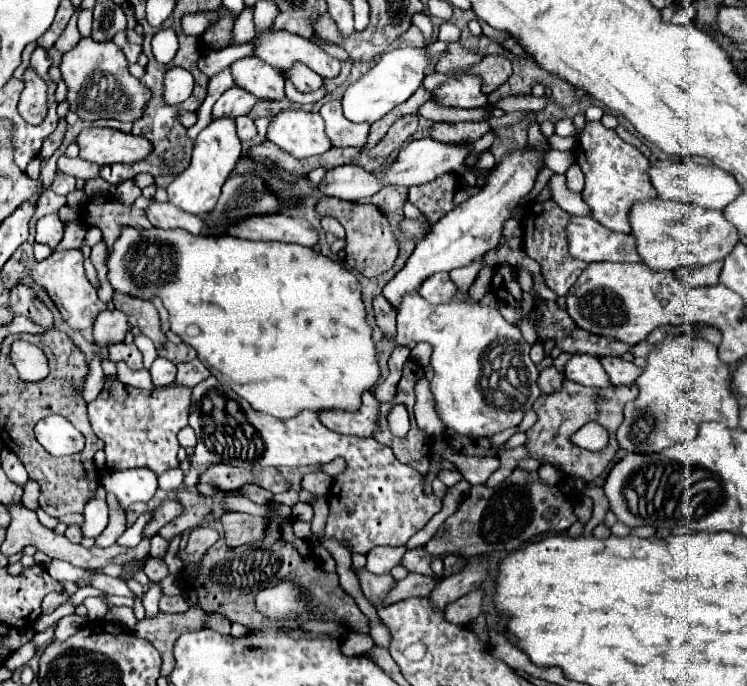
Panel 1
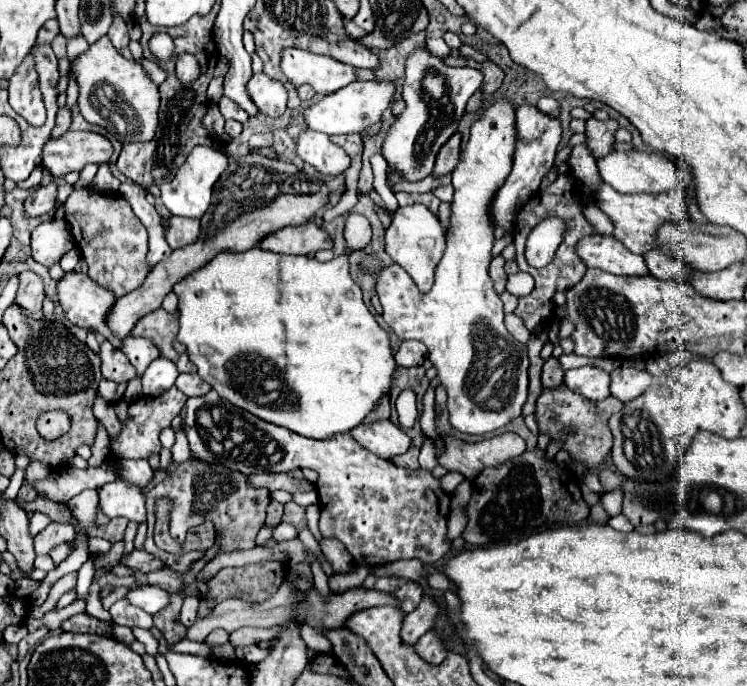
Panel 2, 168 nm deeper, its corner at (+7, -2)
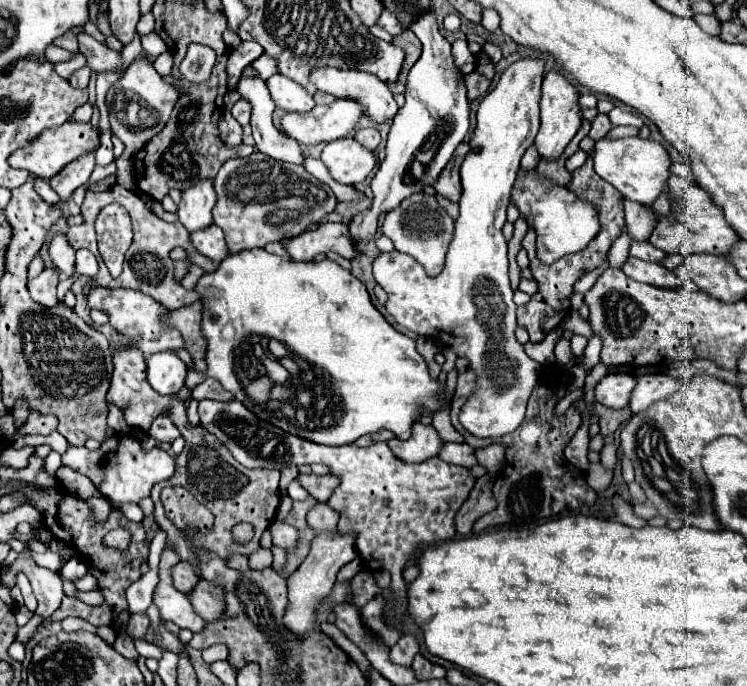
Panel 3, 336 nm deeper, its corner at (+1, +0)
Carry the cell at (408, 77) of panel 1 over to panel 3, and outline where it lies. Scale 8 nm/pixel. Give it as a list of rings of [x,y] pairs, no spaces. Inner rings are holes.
[[[337,97],[333,103],[315,105],[307,113],[283,115],[281,129],[299,143],[317,145],[351,135],[363,115],[363,105],[359,101]]]

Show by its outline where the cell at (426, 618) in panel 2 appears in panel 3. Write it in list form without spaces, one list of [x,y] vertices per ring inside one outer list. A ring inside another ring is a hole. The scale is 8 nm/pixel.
[[[407,633],[391,647],[391,659],[397,665],[411,665],[411,661],[413,661],[417,651],[419,651],[417,635],[415,633]]]

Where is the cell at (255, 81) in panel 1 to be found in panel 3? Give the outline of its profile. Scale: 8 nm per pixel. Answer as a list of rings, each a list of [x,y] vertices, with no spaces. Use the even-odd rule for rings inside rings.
[[[277,73],[277,75],[269,77],[265,83],[267,83],[267,89],[269,89],[275,105],[285,113],[309,111],[315,105],[313,97],[307,95],[299,83],[293,83],[293,79],[289,79],[285,75]]]

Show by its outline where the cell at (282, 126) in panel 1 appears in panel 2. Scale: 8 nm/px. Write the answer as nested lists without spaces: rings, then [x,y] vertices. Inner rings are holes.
[[[305,129],[299,135],[297,155],[327,177],[343,175],[351,165],[351,157],[339,145],[329,141],[329,135],[311,129]]]

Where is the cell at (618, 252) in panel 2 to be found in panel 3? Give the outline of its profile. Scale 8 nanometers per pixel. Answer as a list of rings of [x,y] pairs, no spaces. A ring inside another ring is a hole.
[[[627,257],[627,261],[621,265],[621,271],[641,283],[649,283],[655,287],[679,287],[683,285],[673,271],[669,271],[663,265],[651,263],[651,261],[641,261],[637,257]]]

